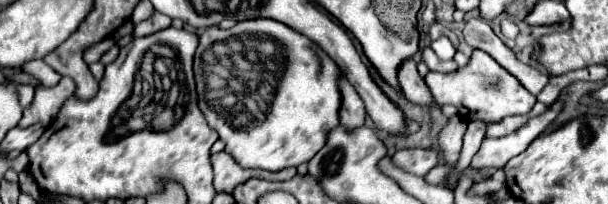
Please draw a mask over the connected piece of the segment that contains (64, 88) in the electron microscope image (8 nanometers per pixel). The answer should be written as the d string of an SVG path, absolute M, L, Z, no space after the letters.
M63 77L59 85L51 89L39 87L39 91L35 91L33 103L23 111L19 127L27 127L33 123L43 123L43 125L53 123L59 107L65 103L65 99L73 95L73 91L75 91L75 83L71 77Z

